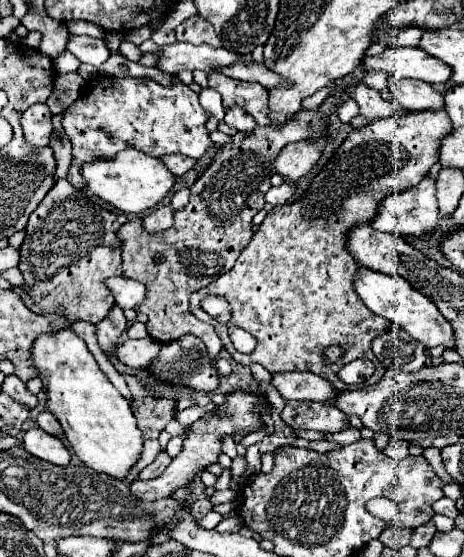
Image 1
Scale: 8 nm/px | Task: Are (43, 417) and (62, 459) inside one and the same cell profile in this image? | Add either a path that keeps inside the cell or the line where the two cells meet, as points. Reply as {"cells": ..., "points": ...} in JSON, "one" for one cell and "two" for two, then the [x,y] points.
{"cells":"two","points":[[36,424],[42,430],[48,432],[48,434],[52,434],[52,436],[63,438]]}

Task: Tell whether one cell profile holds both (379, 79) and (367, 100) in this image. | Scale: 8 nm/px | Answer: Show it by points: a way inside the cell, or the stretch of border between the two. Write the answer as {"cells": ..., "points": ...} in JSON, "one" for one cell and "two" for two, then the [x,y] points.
{"cells":"two","points":[[362,82],[363,84],[369,86],[369,88],[373,88],[374,90],[377,90],[380,93]]}

